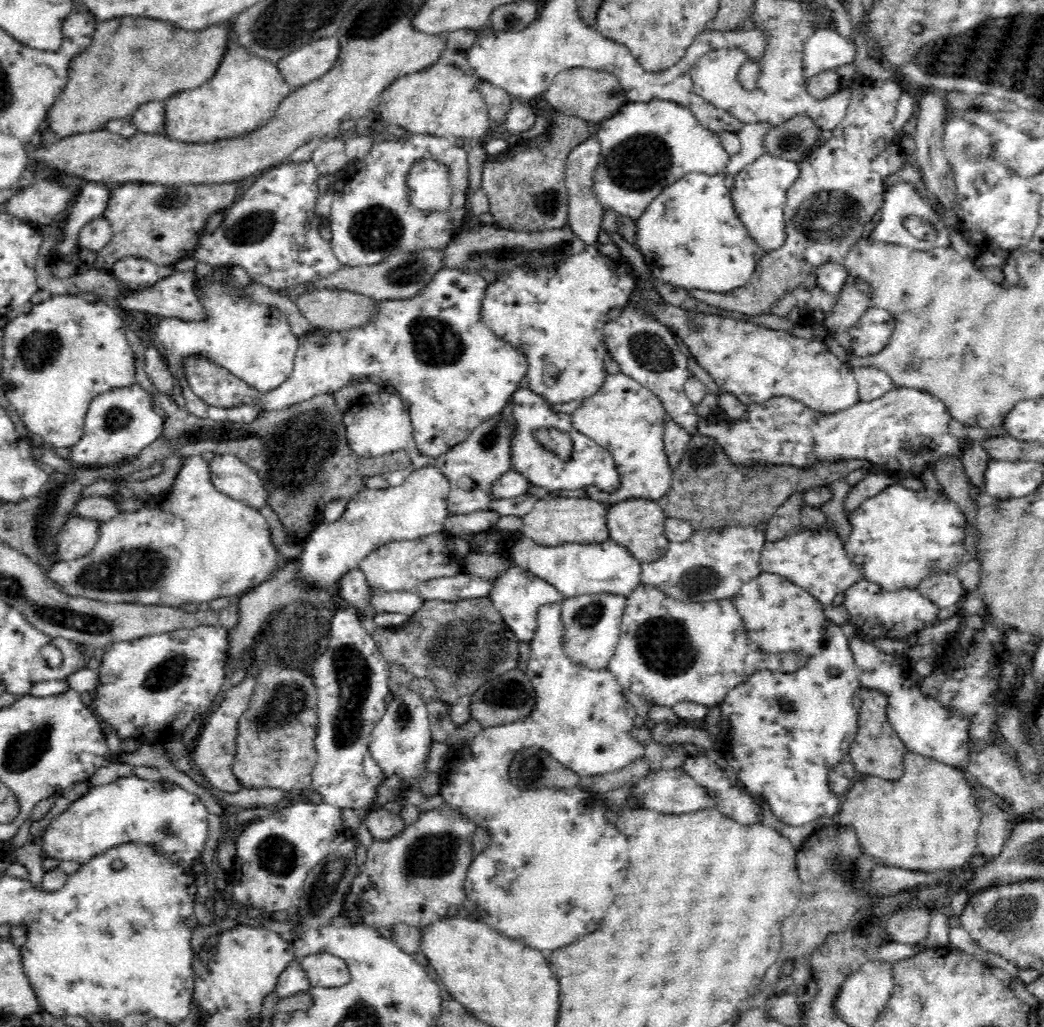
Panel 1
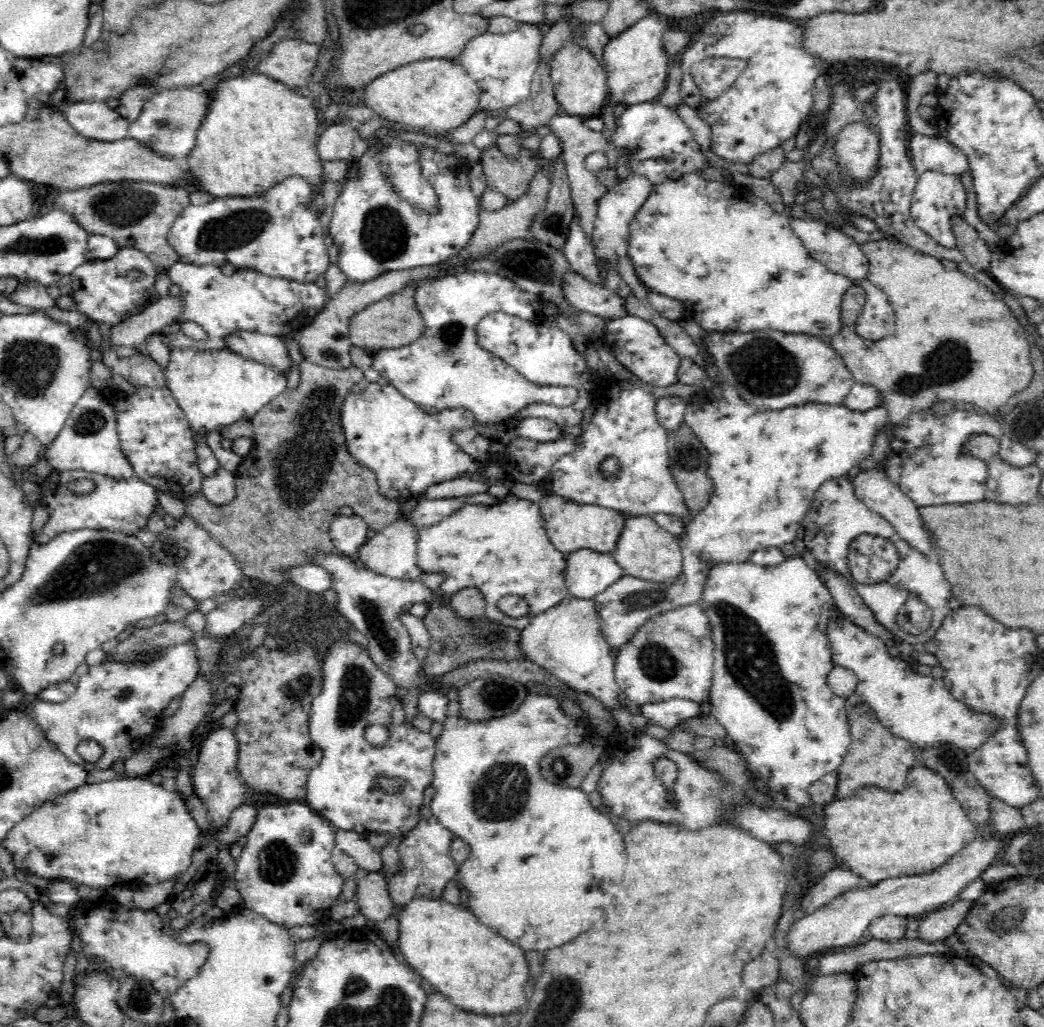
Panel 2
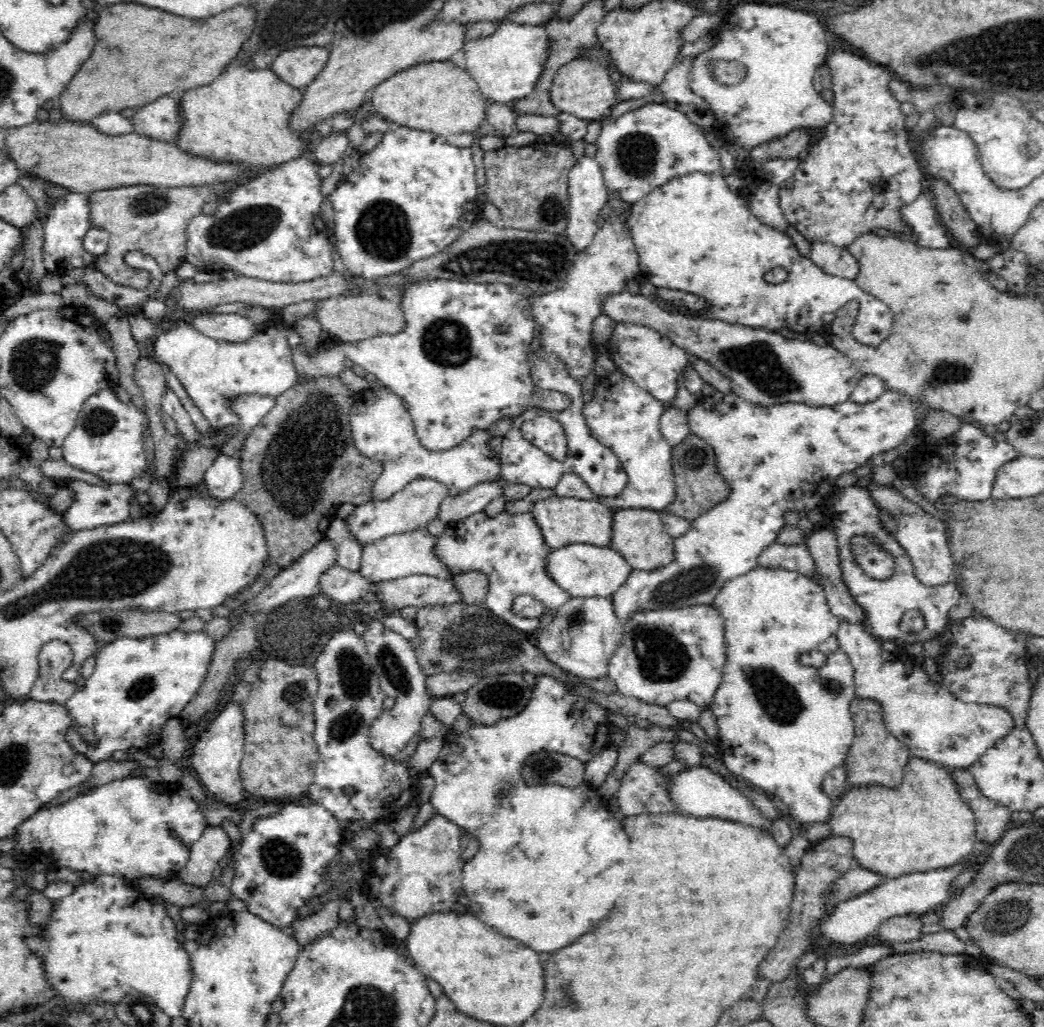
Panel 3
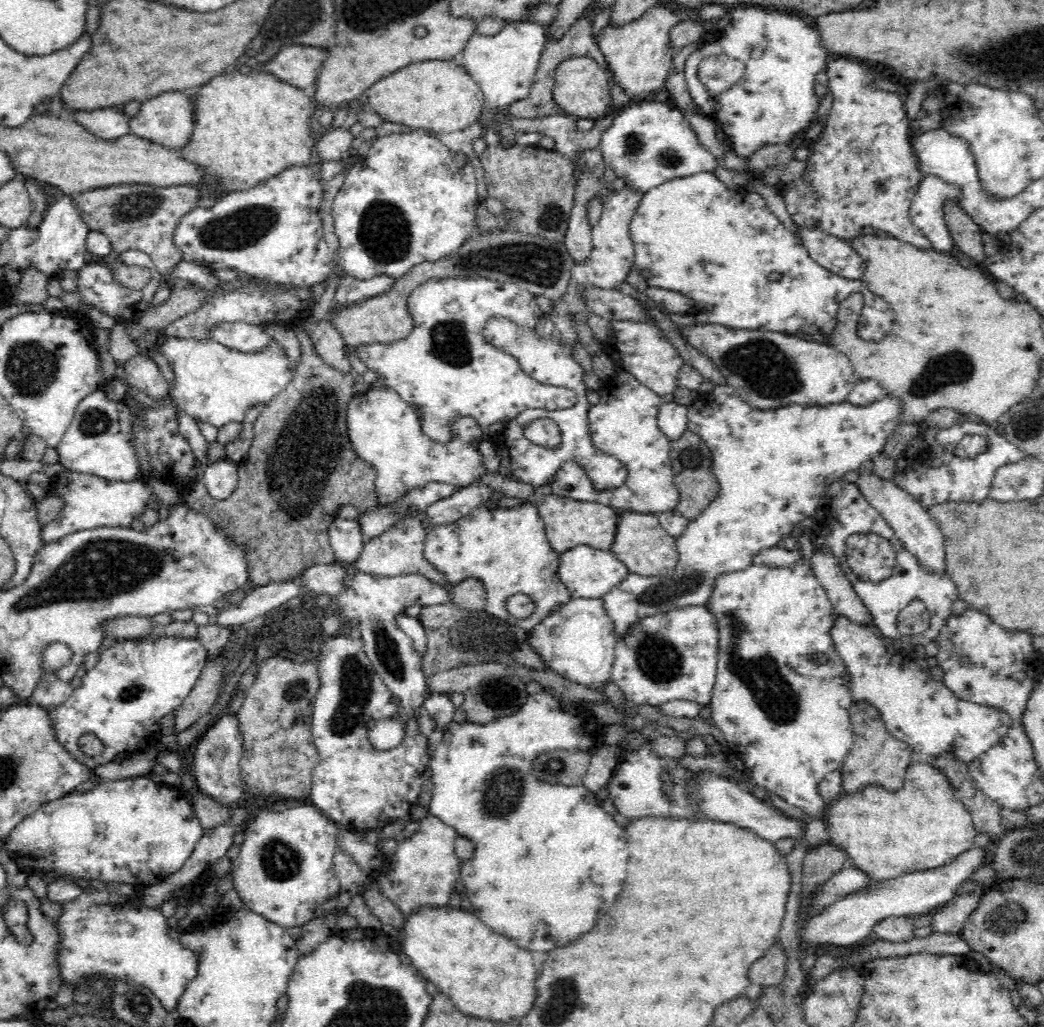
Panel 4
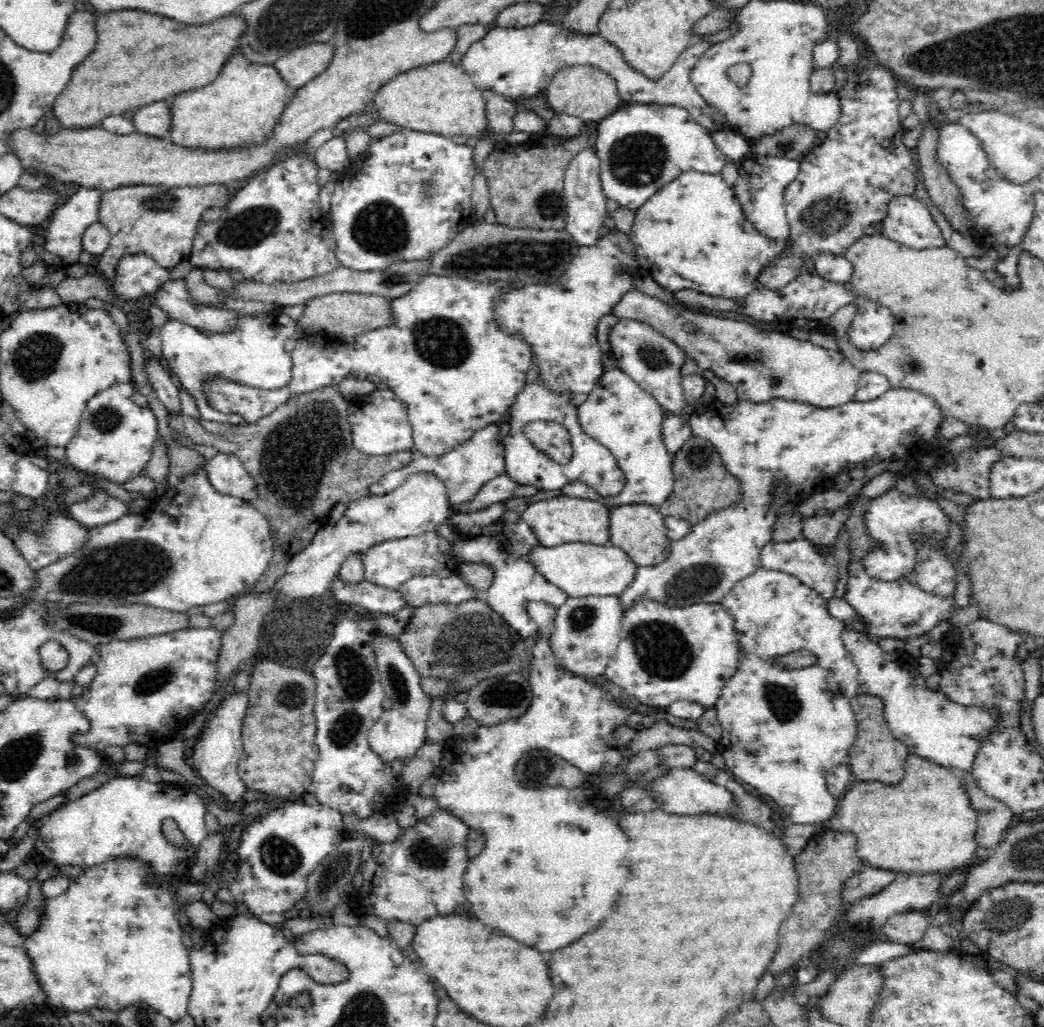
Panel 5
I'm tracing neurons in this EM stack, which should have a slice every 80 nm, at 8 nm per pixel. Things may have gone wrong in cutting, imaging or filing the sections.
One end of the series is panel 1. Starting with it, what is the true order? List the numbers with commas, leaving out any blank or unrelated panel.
1, 5, 3, 4, 2

